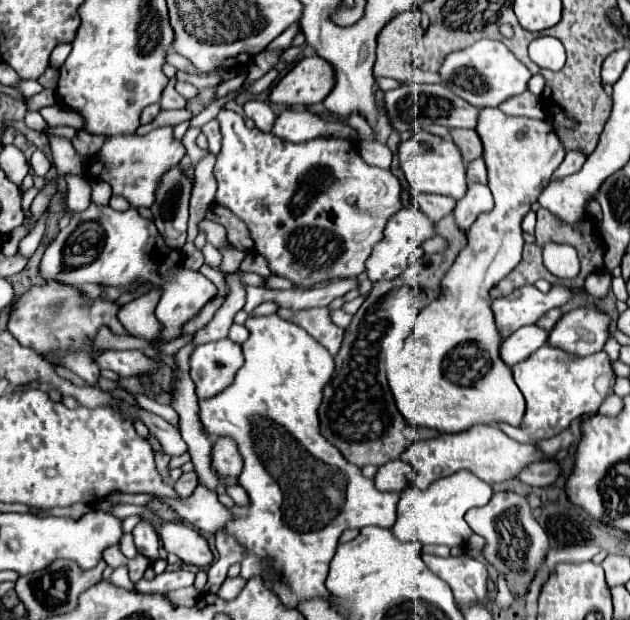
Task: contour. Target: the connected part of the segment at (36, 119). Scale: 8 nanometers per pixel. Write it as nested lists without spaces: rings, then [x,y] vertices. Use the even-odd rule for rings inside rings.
[[[29,112],[25,116],[25,124],[31,128],[31,130],[37,130],[37,132],[45,132],[47,128],[47,122],[43,120],[43,116],[39,112]]]

